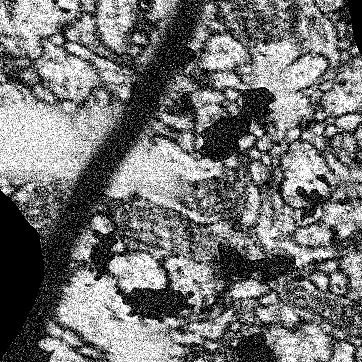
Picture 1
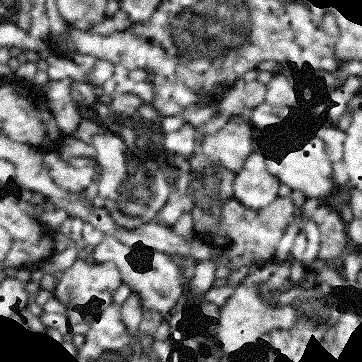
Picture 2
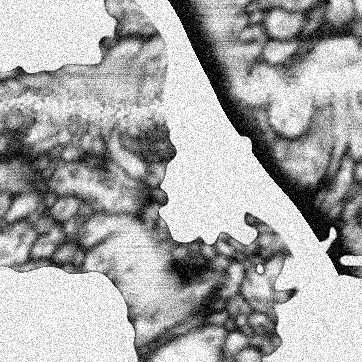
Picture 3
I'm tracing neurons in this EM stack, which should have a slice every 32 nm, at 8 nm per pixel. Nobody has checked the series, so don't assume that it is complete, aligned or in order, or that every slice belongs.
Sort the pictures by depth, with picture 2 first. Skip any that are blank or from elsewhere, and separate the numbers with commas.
2, 3, 1

